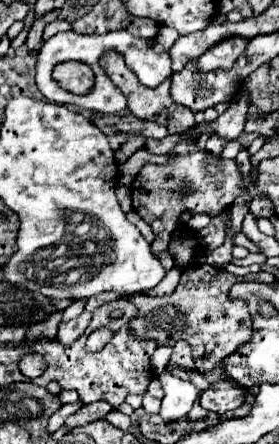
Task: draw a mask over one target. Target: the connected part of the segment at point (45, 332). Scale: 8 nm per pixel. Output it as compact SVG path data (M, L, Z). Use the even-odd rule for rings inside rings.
M55 312L55 314L51 314L49 318L45 318L43 322L37 322L37 324L33 324L33 326L29 326L29 328L27 328L27 334L25 334L25 342L31 344L31 342L35 342L39 336L55 338L57 326L59 326L59 322L61 322L61 316L63 316L61 312Z

